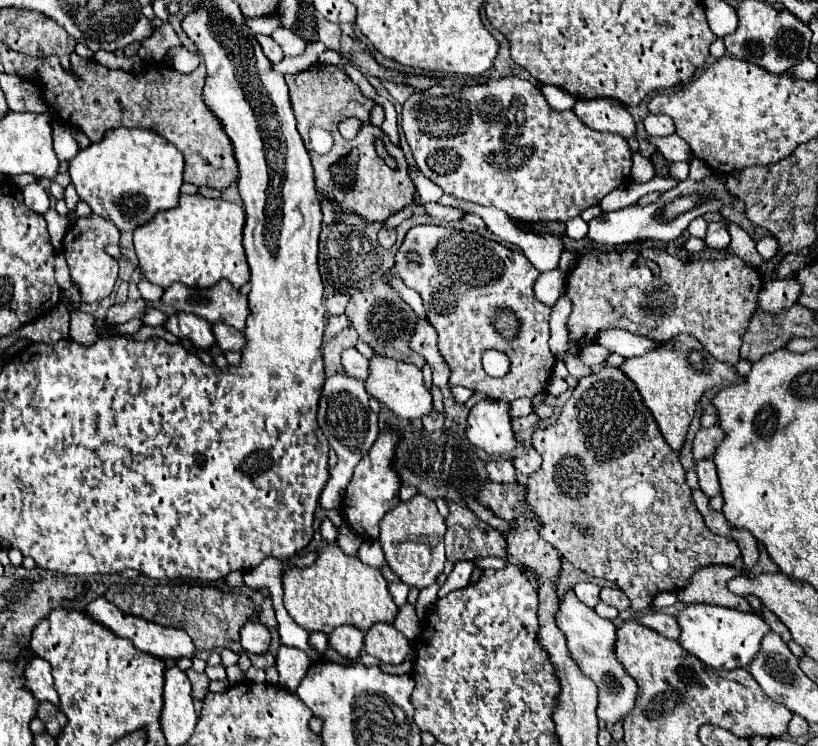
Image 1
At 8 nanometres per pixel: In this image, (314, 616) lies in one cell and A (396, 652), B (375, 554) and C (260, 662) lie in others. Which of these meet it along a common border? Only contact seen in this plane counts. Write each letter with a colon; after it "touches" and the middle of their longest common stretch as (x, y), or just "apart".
A: touches (377, 622)
B: touches (366, 563)
C: apart

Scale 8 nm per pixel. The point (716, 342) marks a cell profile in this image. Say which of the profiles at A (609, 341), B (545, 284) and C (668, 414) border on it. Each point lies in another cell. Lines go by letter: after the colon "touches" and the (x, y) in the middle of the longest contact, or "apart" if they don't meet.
A: touches (627, 330)
B: touches (565, 284)
C: touches (702, 346)

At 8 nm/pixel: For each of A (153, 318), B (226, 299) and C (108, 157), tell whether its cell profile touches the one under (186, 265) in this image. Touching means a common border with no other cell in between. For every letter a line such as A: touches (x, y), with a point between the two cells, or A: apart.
A: apart
B: touches (203, 287)
C: touches (158, 211)

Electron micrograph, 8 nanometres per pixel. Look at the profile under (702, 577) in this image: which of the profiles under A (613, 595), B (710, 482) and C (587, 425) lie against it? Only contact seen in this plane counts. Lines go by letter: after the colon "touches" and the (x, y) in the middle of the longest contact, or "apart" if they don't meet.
A: apart
B: apart
C: touches (701, 568)

